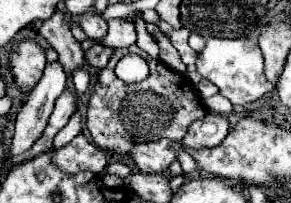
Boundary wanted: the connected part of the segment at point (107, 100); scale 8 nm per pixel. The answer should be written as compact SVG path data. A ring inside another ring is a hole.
M134 45L130 49L116 49L108 65L98 71L98 77L90 91L86 127L92 135L92 141L100 149L130 155L132 145L138 145L140 141L158 141L166 137L170 141L180 143L184 139L184 133L188 131L188 125L192 121L198 121L204 115L206 115L206 109L198 99L198 93L192 81L172 71L170 67L166 67L162 61L150 59L142 49ZM128 53L140 55L142 59L146 59L150 67L150 75L140 83L126 83L118 79L114 73L116 63Z

